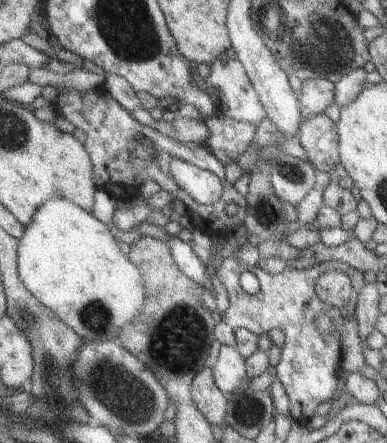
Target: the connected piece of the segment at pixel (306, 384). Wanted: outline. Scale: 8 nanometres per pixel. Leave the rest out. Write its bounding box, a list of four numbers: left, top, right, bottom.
[216,254,363,424]

